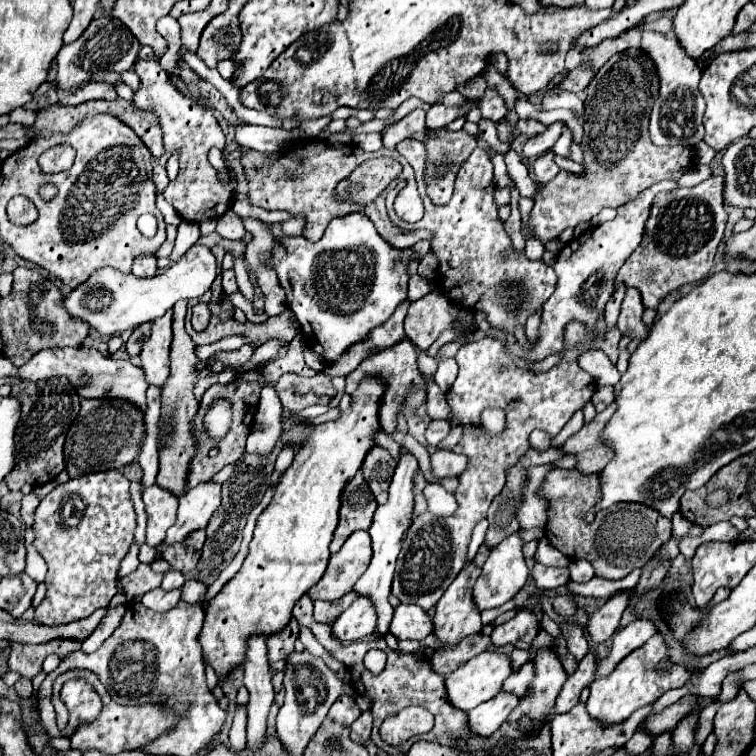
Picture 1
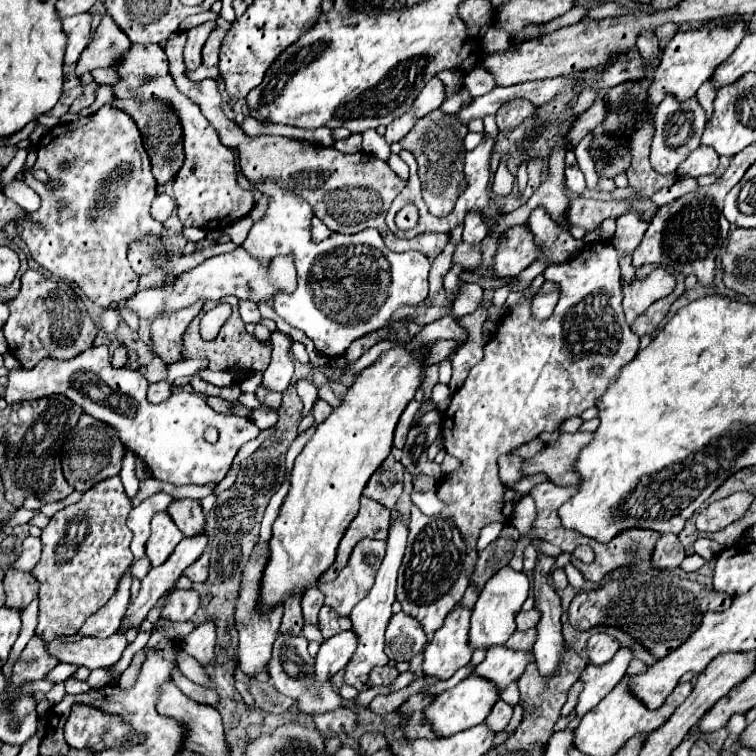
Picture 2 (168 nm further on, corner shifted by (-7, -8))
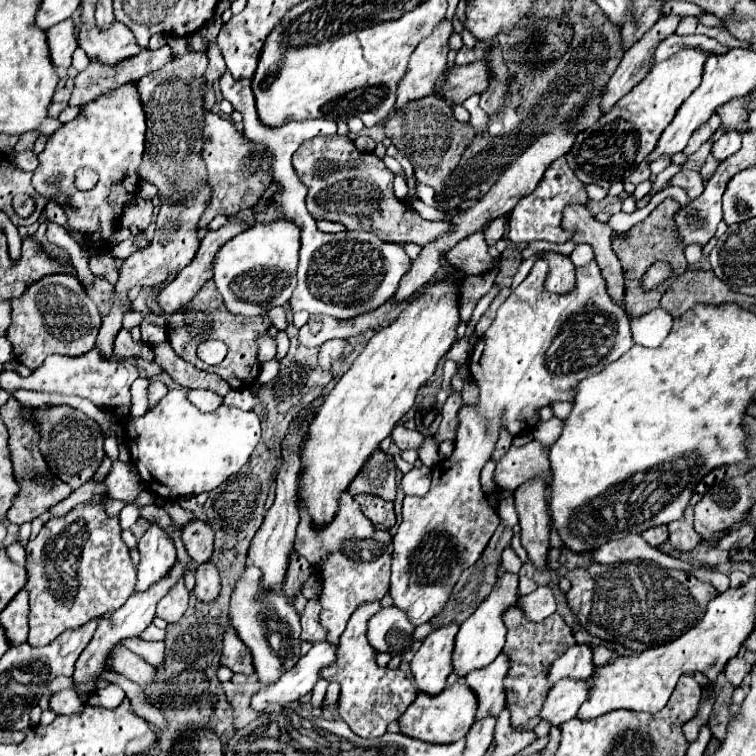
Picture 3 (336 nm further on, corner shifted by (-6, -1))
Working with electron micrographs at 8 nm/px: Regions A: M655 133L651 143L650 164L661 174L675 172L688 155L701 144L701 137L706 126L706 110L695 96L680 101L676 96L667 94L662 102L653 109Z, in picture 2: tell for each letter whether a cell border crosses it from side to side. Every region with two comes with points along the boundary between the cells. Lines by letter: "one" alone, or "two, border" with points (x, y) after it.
A: one

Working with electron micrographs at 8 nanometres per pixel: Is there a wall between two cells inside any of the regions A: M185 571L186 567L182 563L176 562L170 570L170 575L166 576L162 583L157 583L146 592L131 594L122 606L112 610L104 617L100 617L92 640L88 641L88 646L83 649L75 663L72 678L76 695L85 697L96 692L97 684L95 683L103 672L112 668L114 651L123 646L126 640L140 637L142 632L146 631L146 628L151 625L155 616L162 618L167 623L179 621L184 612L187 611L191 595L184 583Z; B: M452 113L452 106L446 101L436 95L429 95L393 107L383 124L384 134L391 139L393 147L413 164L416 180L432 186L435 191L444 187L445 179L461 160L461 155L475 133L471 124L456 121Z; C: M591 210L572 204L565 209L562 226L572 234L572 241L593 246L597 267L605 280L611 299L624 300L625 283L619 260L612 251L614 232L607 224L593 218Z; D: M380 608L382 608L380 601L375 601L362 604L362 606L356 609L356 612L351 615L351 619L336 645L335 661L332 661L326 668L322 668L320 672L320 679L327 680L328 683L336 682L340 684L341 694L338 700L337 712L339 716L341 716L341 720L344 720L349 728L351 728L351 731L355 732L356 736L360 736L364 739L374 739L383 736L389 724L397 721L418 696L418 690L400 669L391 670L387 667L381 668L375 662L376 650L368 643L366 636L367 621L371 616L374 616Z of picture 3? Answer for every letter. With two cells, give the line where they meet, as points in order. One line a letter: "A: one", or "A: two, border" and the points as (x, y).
A: two, border (183, 575), (156, 604), (156, 615)
B: one
C: one
D: one

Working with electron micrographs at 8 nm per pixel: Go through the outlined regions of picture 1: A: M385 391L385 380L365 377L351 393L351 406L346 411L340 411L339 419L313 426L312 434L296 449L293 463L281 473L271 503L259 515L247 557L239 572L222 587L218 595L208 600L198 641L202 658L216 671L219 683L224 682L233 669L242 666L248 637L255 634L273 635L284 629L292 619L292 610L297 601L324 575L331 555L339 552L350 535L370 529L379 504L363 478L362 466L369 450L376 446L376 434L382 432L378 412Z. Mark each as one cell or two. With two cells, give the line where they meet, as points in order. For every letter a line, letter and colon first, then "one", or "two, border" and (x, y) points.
A: two, border (361, 470), (345, 485), (341, 492), (338, 521), (329, 544), (329, 550), (332, 553)

